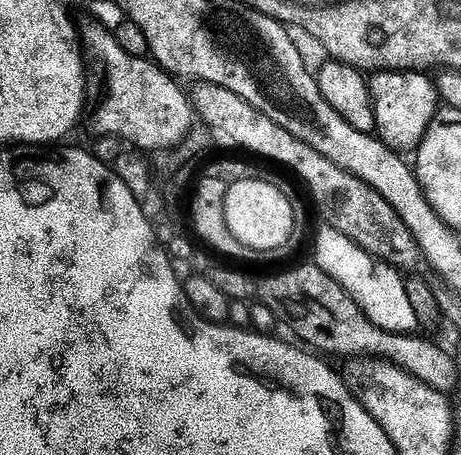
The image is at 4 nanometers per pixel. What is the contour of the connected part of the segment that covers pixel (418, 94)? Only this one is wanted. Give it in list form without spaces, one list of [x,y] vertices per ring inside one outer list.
[[[377,73],[370,83],[377,134],[383,144],[399,155],[415,152],[440,107],[437,84],[417,73]]]

